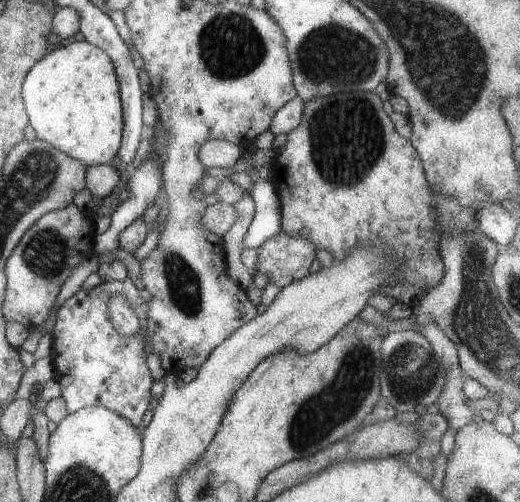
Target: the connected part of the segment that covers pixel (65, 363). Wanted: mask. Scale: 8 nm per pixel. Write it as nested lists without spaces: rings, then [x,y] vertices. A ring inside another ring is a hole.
[[[124,278],[114,282],[100,282],[90,290],[78,290],[72,294],[57,310],[56,323],[52,326],[51,360],[54,365],[54,380],[60,385],[68,413],[84,407],[103,407],[124,416],[132,426],[139,428],[144,412],[153,406],[150,388],[153,380],[146,366],[146,352],[142,336],[124,336],[118,334],[108,318],[108,300],[112,296],[124,296],[128,304],[135,303],[130,296],[140,296],[133,280]]]

